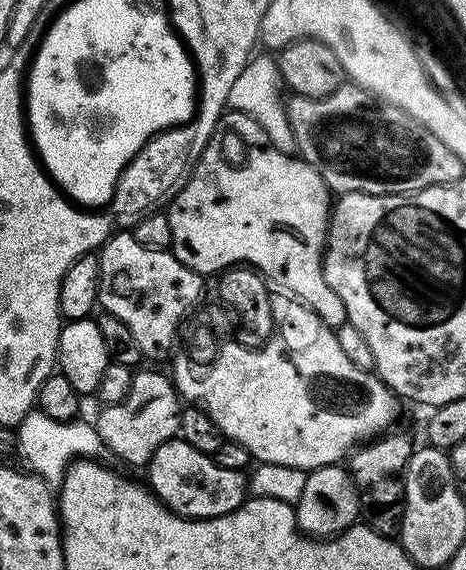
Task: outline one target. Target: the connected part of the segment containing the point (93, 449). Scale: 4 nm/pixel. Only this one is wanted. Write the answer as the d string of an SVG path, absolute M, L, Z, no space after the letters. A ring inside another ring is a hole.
M31 415L16 429L16 443L19 452L22 451L29 462L29 468L54 487L61 484L70 464L80 458L93 458L105 463L113 460L111 451L104 445L93 422L86 422L80 417L62 422L43 415Z

